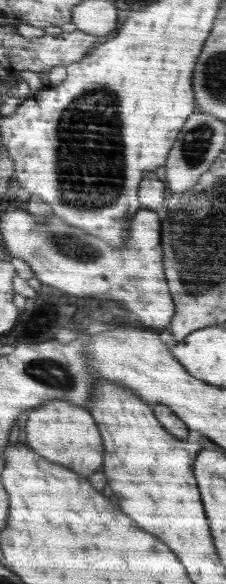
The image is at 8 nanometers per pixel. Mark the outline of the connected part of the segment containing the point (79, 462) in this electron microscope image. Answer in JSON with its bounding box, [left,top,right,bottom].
[25,400,103,476]

